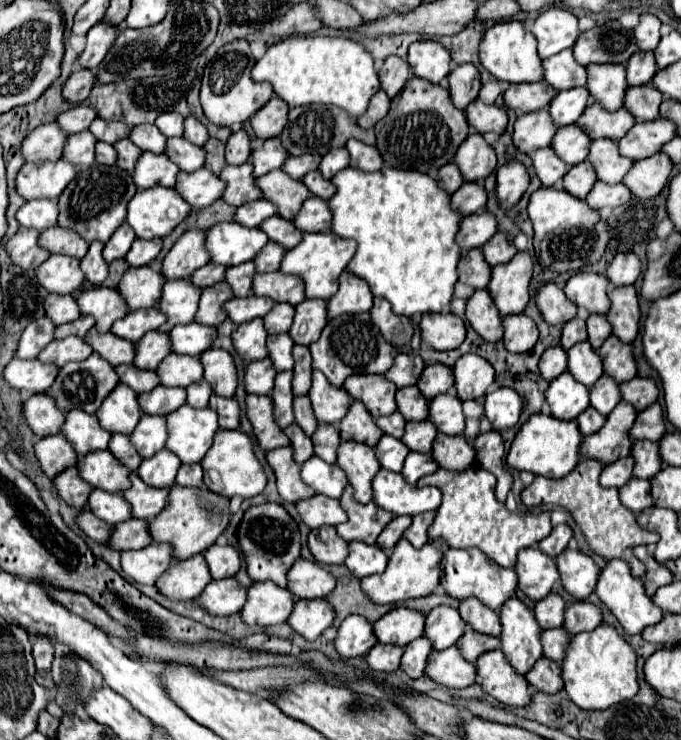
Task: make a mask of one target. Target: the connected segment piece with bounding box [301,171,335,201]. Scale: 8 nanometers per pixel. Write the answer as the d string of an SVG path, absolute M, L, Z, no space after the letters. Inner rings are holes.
M309 171L303 179L301 179L301 183L313 193L313 195L317 195L317 197L321 197L321 199L331 199L331 195L335 193L335 187L331 187L331 181L327 181L327 179L323 179L321 175L319 175L319 171Z

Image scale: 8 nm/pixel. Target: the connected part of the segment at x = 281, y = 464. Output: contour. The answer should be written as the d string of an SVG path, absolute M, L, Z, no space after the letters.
M279 447L267 451L267 463L277 477L277 491L287 503L297 503L301 499L309 499L315 495L301 479L299 479L299 465L291 459L291 447Z

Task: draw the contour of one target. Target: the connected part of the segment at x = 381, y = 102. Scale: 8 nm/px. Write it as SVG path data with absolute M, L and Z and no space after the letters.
M377 91L377 93L371 97L369 107L367 107L367 111L363 113L363 117L357 119L359 127L361 127L361 129L373 129L373 125L375 125L379 119L383 119L383 115L387 115L387 107L389 107L387 95L385 95L383 91Z

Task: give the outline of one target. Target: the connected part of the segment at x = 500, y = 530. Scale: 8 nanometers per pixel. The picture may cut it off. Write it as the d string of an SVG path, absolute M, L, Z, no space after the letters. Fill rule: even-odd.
M471 465L467 471L461 473L437 469L433 475L421 477L417 481L417 487L427 485L435 485L443 493L441 507L437 509L435 521L429 527L429 539L443 539L449 547L455 549L479 547L491 561L501 567L513 567L519 549L537 545L553 529L549 511L541 515L517 515L507 511L507 507L495 499L495 475L483 471L483 467L479 465Z

